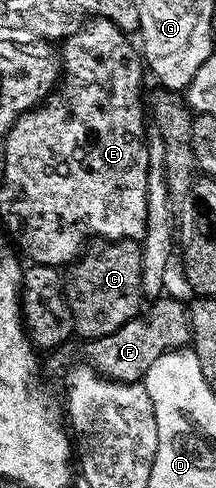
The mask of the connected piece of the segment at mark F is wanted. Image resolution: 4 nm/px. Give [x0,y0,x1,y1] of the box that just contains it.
[89,296,191,382]

